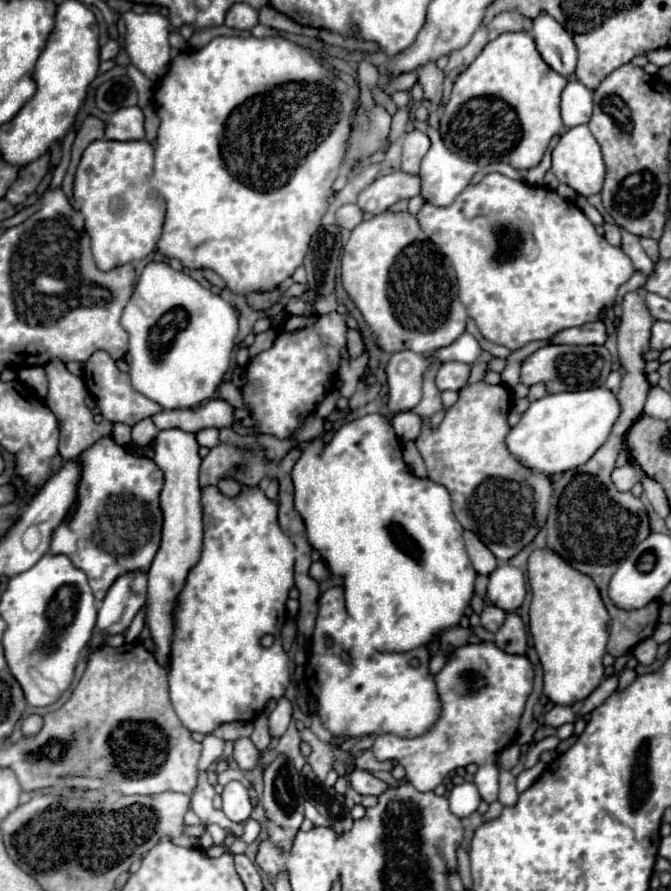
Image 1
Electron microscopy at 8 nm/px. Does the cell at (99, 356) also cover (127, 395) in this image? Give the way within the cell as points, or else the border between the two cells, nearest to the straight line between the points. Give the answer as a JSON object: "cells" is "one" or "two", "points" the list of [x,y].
{"cells":"one","points":[[116,389],[128,393]]}

